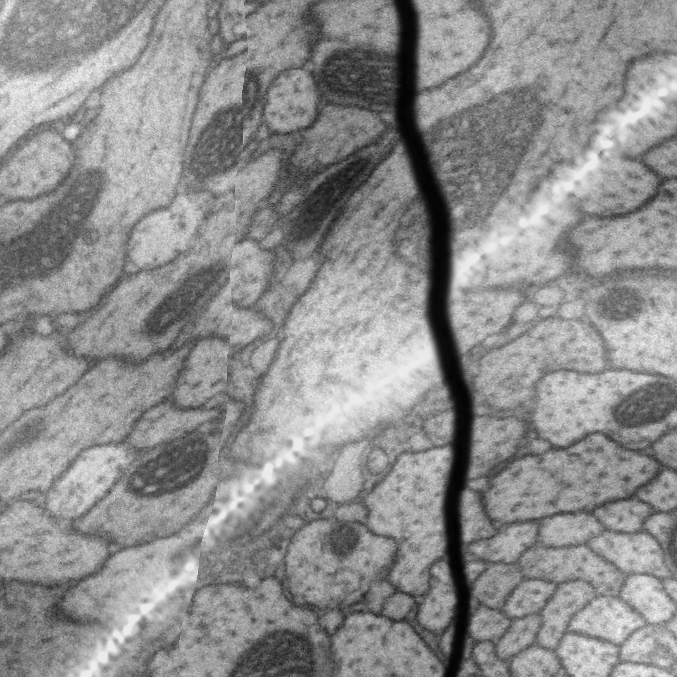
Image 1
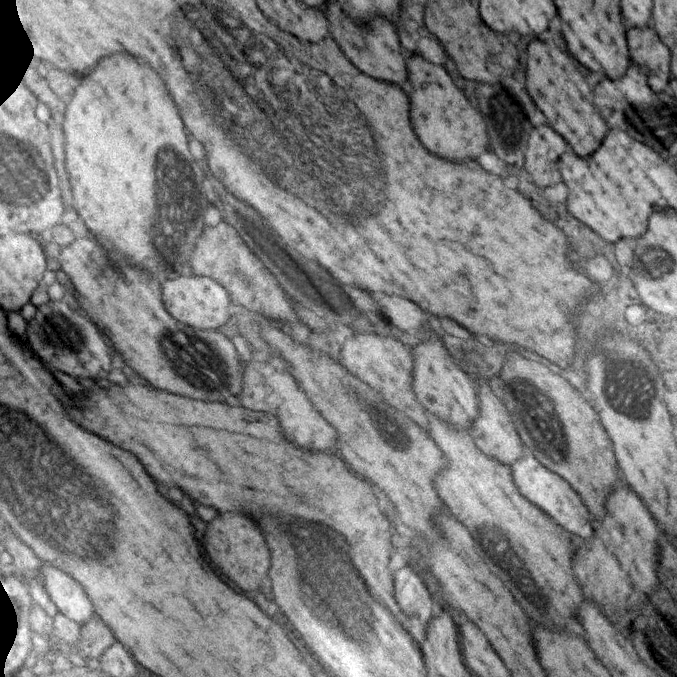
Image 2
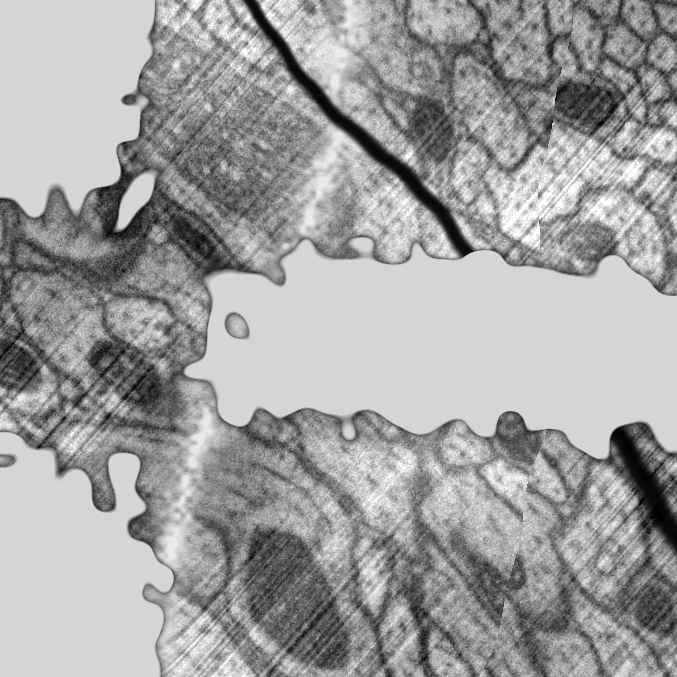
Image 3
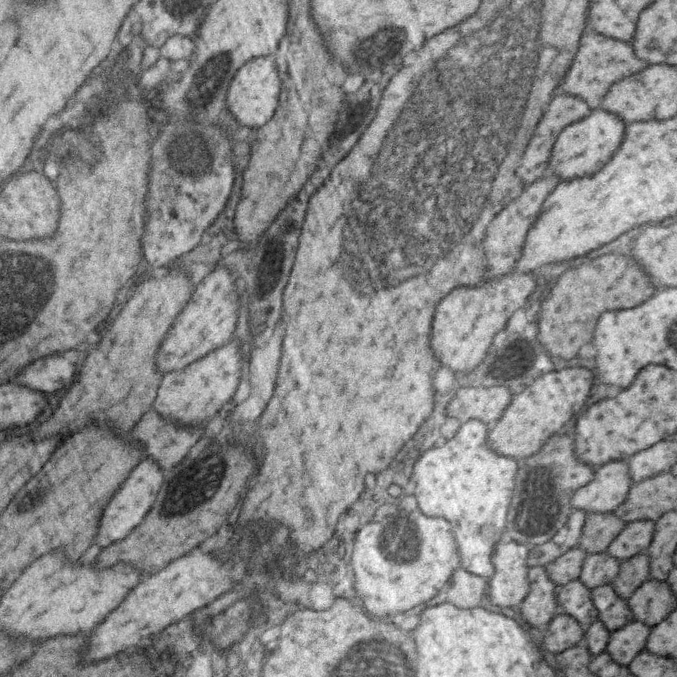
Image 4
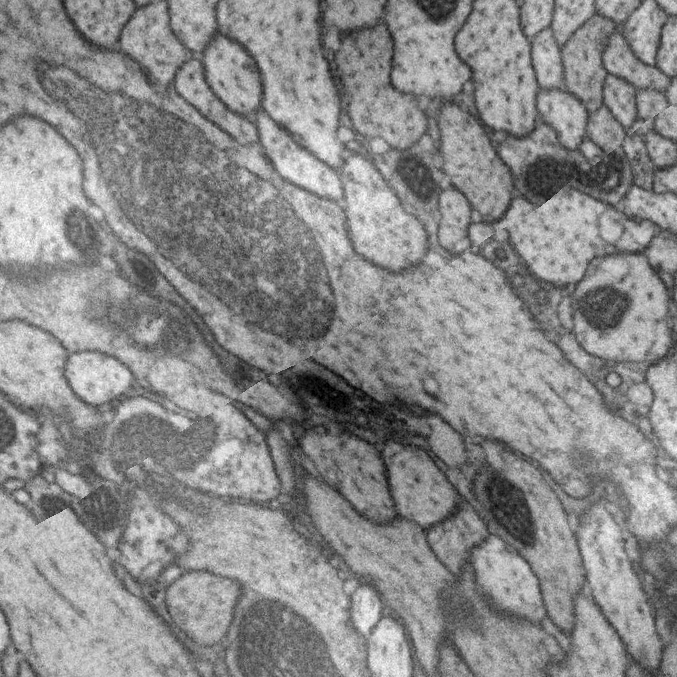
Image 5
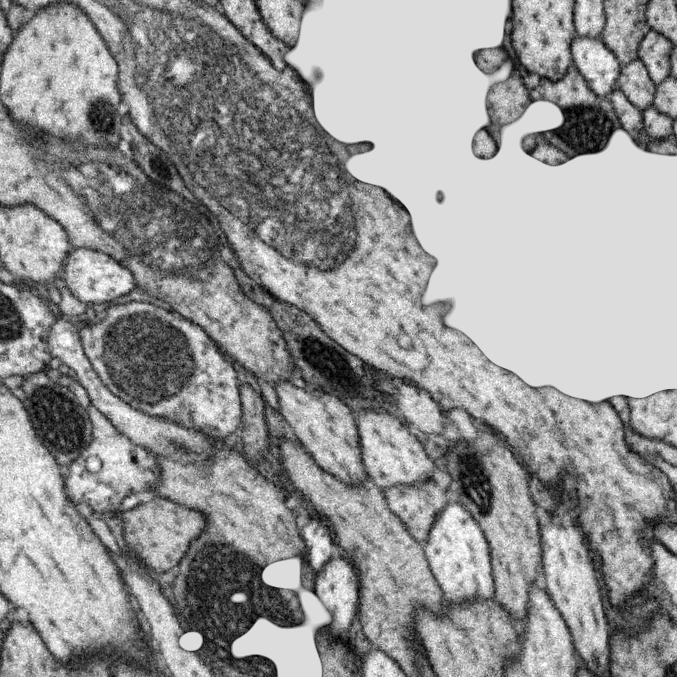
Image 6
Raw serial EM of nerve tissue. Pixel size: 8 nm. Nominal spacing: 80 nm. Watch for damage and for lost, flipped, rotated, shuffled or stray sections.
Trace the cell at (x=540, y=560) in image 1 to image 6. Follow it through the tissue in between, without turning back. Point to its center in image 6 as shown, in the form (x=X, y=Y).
(x=625, y=12)

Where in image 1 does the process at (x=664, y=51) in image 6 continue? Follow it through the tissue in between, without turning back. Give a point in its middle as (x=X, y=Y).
(x=531, y=595)

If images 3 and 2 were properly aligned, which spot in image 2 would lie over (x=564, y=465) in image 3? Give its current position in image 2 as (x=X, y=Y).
(x=594, y=505)

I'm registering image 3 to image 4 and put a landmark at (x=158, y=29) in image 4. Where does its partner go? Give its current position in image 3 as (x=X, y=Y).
(x=53, y=406)

